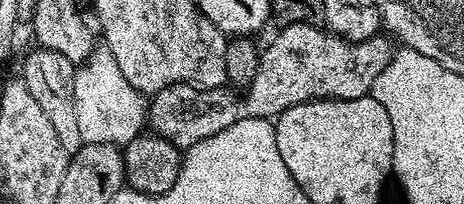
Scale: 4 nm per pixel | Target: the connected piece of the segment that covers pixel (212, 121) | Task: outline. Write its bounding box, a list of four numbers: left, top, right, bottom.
[147,25,394,151]

